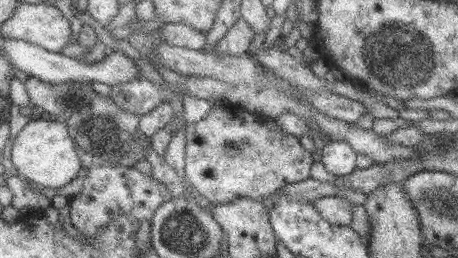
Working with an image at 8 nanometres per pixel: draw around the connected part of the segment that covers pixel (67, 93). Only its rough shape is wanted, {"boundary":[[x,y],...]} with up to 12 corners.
{"boundary":[[27,78],[29,106],[68,126],[83,167],[132,167],[149,138],[85,81]]}

